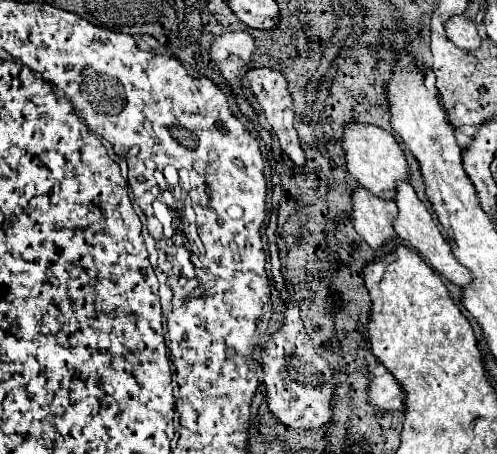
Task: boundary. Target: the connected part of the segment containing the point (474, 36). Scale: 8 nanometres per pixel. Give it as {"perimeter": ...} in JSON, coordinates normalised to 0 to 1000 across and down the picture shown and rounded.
{"perimeter":[[[909,35],[893,48],[893,66],[897,66],[897,79],[922,106],[942,110],[942,115],[966,106],[966,75],[962,75],[954,44],[946,44],[938,35]]]}

